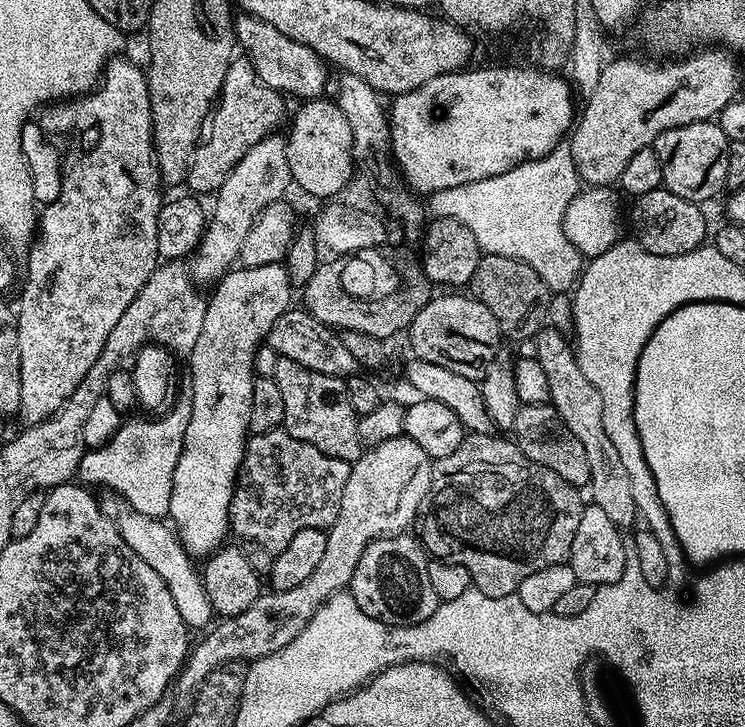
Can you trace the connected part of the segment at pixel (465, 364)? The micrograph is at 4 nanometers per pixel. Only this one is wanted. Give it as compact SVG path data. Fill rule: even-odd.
M471 294L433 295L418 310L407 329L406 337L412 343L411 355L418 360L434 362L434 366L446 366L462 378L480 381L486 374L490 362L501 351L502 333L494 314Z

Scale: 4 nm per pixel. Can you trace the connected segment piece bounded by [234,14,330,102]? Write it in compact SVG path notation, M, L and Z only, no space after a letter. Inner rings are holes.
M249 14L235 17L234 31L242 52L244 48L243 55L251 62L260 83L289 97L297 96L300 102L318 100L325 95L324 87L328 84L330 68L323 57L310 50L310 46L286 38L286 34L274 30L274 26Z

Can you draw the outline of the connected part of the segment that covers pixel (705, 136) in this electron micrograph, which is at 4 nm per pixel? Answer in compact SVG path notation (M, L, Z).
M715 119L699 120L658 134L655 150L662 166L663 187L679 198L705 202L725 187L729 138Z

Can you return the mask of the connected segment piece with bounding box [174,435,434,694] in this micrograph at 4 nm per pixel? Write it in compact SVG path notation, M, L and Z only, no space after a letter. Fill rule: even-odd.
M405 435L361 451L350 467L350 478L346 478L338 518L327 529L326 554L322 554L318 570L314 570L314 574L310 574L302 586L281 592L265 591L256 599L254 606L250 606L250 610L242 610L242 614L221 619L220 625L217 623L204 634L209 636L202 637L197 644L195 641L184 667L180 669L180 675L174 681L174 688L194 694L216 669L235 665L235 660L260 660L286 647L308 625L321 604L351 585L354 566L358 566L358 558L362 558L362 550L366 550L371 540L377 536L403 533L411 529L408 528L411 524L413 527L426 498L426 490L430 490L433 463L426 450Z

